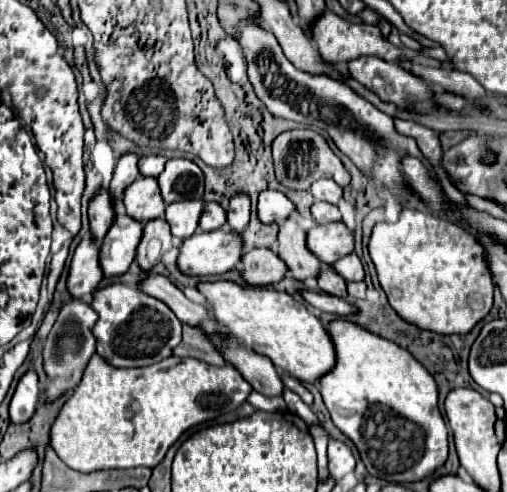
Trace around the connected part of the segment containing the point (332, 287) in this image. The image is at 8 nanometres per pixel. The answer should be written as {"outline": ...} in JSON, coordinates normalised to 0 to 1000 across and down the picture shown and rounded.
{"outline":[[[637,551],[637,555],[625,563],[625,571],[629,571],[629,587],[633,587],[637,596],[657,600],[657,604],[669,604],[669,608],[680,608],[680,604],[684,604],[684,579],[680,579],[680,571],[677,571],[665,555],[657,555],[657,551]]]}

